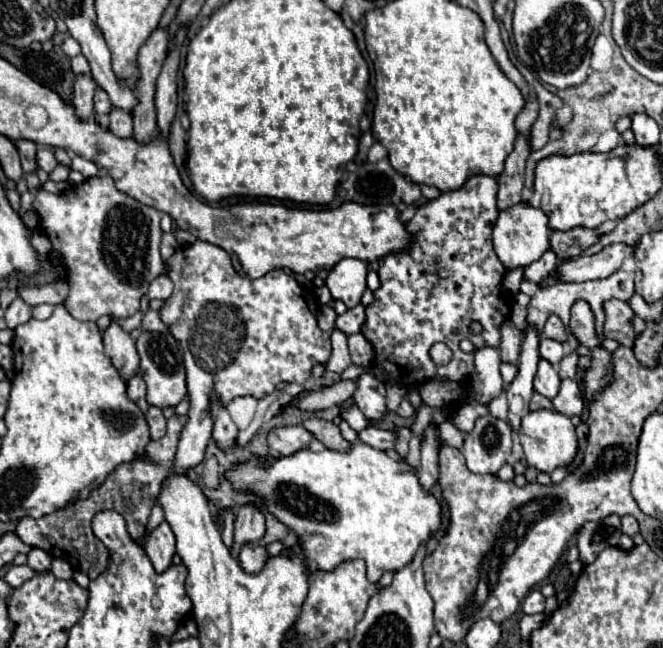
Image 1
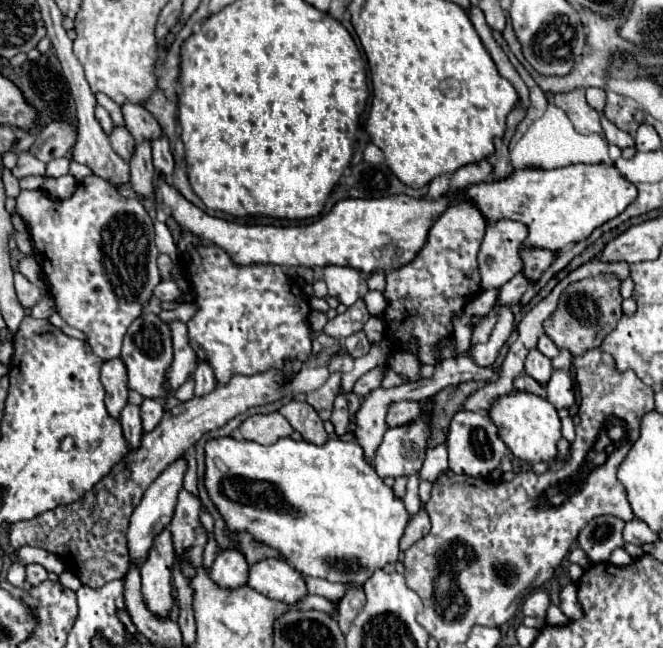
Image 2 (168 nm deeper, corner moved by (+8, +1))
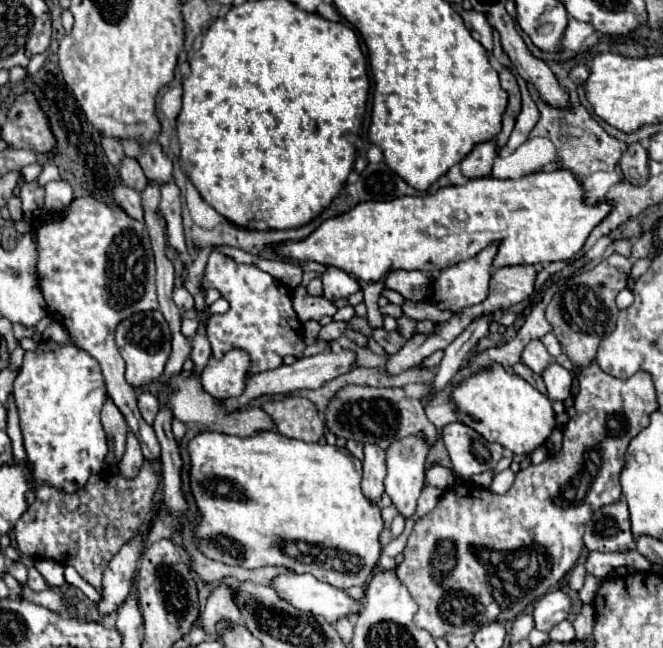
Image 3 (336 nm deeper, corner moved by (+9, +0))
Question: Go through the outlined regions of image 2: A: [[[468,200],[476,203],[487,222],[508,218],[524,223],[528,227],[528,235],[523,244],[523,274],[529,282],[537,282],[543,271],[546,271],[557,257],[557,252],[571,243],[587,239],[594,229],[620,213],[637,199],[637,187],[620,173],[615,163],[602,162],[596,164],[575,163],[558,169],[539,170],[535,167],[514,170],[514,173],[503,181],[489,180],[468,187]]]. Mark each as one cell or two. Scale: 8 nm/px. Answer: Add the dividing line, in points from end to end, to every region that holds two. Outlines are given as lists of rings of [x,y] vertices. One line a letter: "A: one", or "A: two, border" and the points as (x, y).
A: two, border (523, 248), (531, 245), (551, 249), (556, 252)

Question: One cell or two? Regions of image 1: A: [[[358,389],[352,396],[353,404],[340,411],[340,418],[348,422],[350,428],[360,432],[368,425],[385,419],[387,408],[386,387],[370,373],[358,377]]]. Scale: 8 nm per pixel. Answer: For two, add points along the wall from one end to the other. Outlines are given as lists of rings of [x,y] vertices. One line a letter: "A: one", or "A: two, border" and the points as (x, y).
A: two, border (354, 402), (362, 413), (372, 423)

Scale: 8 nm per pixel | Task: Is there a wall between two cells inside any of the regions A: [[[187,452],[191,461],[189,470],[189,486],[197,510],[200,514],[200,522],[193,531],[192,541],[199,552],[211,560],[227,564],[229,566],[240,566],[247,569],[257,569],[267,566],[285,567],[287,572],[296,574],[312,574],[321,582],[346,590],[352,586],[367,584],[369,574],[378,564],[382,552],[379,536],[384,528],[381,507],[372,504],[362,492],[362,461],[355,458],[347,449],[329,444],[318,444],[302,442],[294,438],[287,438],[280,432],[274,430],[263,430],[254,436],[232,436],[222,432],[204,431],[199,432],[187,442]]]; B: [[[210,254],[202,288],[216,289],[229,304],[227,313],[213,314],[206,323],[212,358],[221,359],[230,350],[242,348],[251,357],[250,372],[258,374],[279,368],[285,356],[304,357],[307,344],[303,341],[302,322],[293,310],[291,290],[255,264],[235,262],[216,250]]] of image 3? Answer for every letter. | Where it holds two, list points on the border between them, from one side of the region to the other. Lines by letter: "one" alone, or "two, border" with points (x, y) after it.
A: one
B: one

